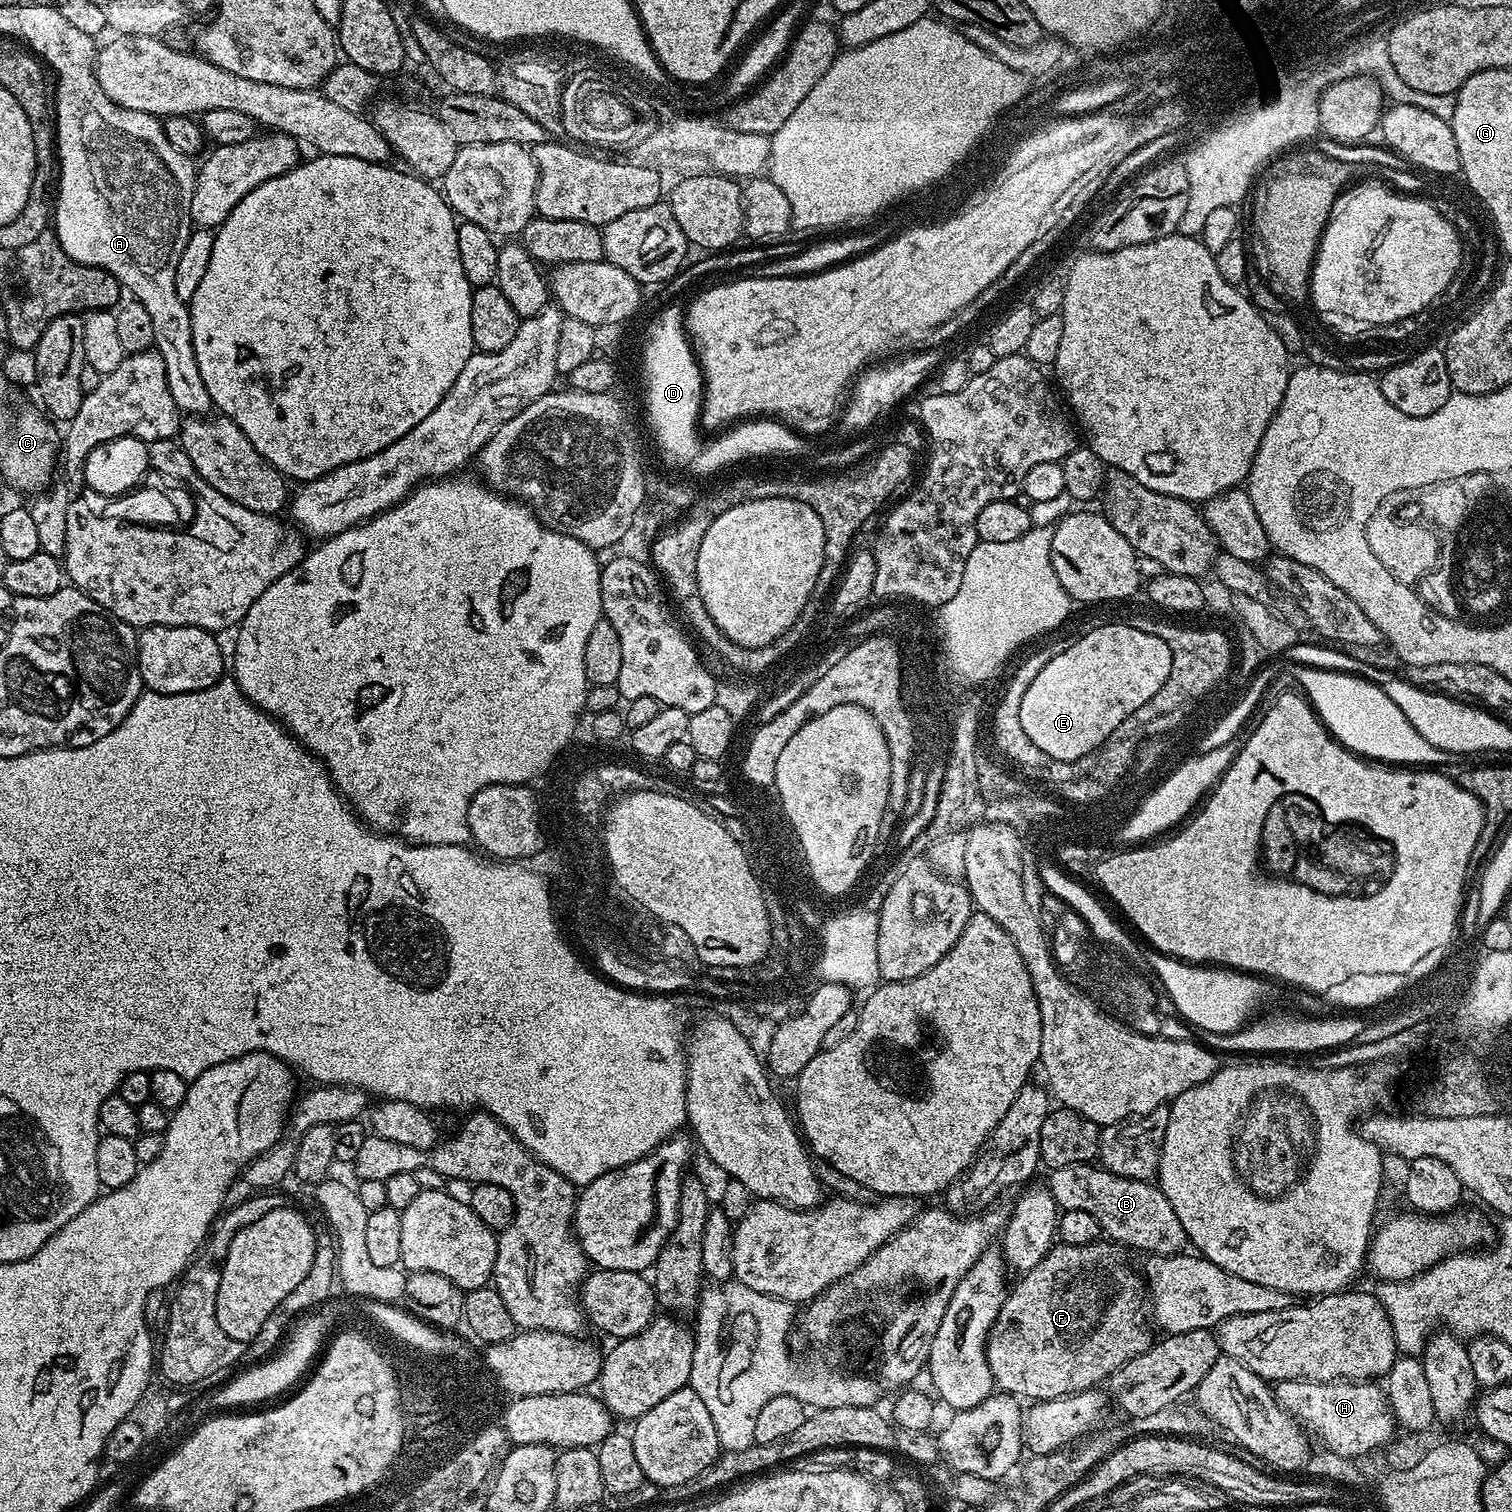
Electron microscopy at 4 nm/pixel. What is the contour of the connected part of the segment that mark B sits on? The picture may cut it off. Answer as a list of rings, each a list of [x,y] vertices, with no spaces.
[[[1092,1162],[1053,1168],[1050,1176],[1052,1177],[1046,1180],[1046,1186],[1056,1199],[1057,1209],[1086,1210],[1086,1214],[1094,1214],[1101,1233],[1109,1241],[1125,1249],[1137,1248],[1138,1251],[1144,1252],[1143,1254],[1153,1256],[1174,1256],[1185,1251],[1186,1237],[1182,1230],[1182,1222],[1178,1222],[1178,1214],[1174,1214],[1166,1194],[1162,1194],[1162,1190],[1155,1183],[1147,1180],[1127,1180]]]

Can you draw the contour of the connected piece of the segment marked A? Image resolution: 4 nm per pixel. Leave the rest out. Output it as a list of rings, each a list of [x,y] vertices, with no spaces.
[[[32,2],[29,16],[15,17],[14,24],[32,32],[31,51],[52,72],[54,70],[60,75],[60,81],[54,84],[55,155],[58,157],[59,173],[59,187],[54,196],[56,241],[71,260],[91,268],[104,268],[112,279],[127,291],[128,288],[132,291],[129,293],[139,304],[146,306],[146,314],[150,314],[150,322],[154,326],[154,350],[166,365],[166,384],[177,408],[181,413],[194,416],[211,413],[214,405],[210,390],[206,390],[202,370],[198,370],[198,358],[194,358],[192,313],[189,305],[178,298],[178,290],[174,287],[178,258],[184,249],[180,227],[184,220],[186,224],[196,185],[198,168],[193,157],[170,146],[161,117],[118,106],[118,102],[109,98],[96,77],[97,41],[76,30],[55,7],[43,8],[42,3]]]

